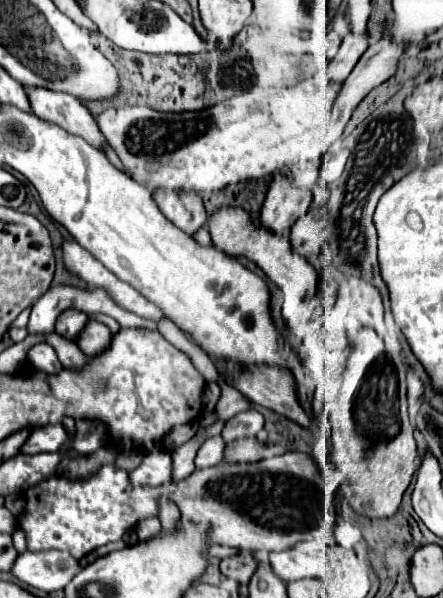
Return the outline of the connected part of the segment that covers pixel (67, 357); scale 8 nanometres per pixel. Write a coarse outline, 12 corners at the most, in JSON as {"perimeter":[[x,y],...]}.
{"perimeter":[[31,337],[27,343],[49,343],[63,367],[81,367],[87,355],[73,341],[59,337]]}

